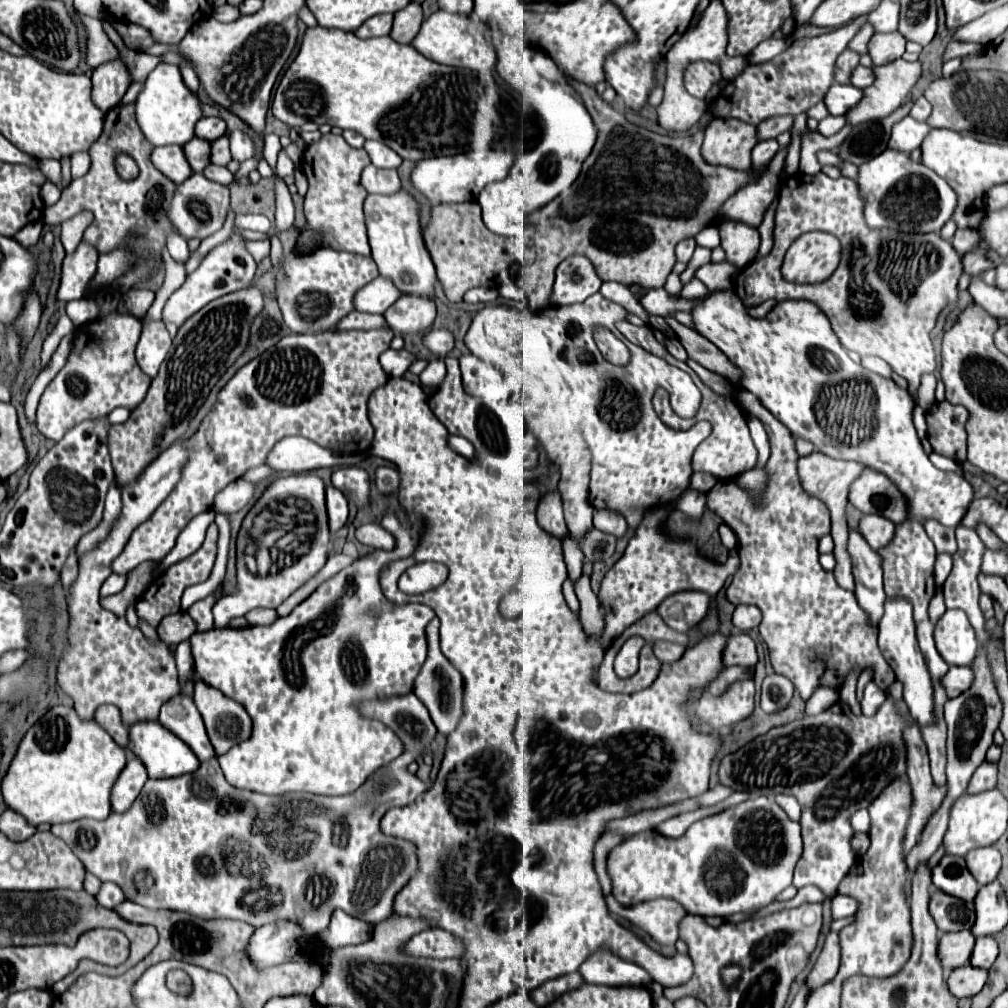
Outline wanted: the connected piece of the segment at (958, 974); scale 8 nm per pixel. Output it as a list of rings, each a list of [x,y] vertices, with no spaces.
[[[966,965],[966,967],[958,967],[950,973],[948,989],[956,997],[974,997],[976,993],[982,991],[986,981],[988,981],[988,971],[986,969]]]

